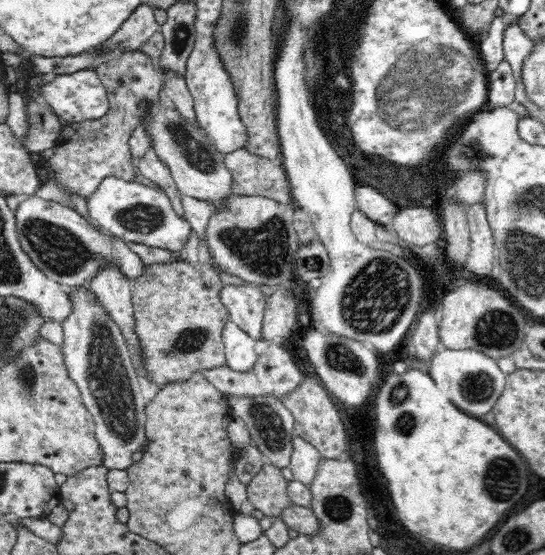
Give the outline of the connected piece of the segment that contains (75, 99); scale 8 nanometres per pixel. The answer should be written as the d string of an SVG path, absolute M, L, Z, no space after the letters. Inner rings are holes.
M88 65L85 69L65 75L56 75L54 79L42 86L46 102L66 123L84 122L103 117L110 108L108 93L95 68Z

